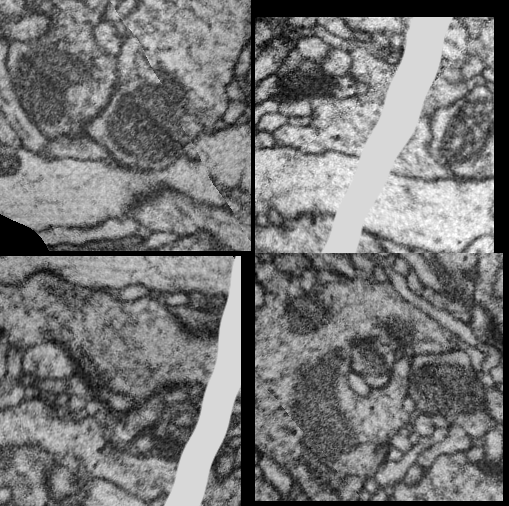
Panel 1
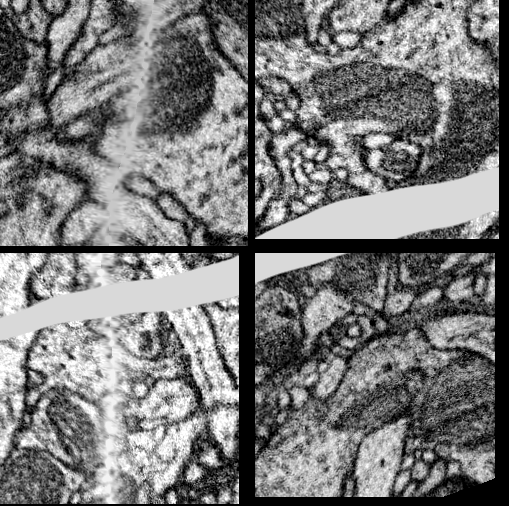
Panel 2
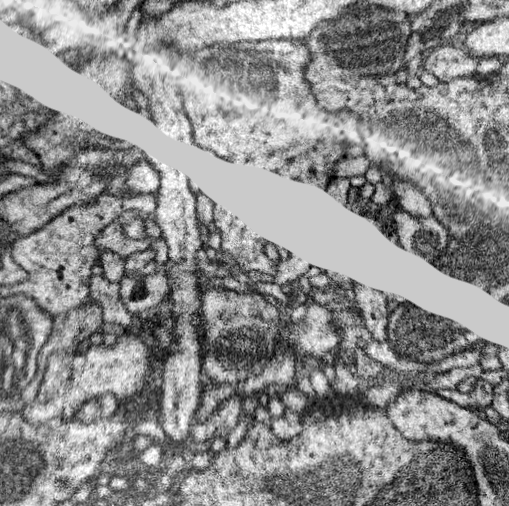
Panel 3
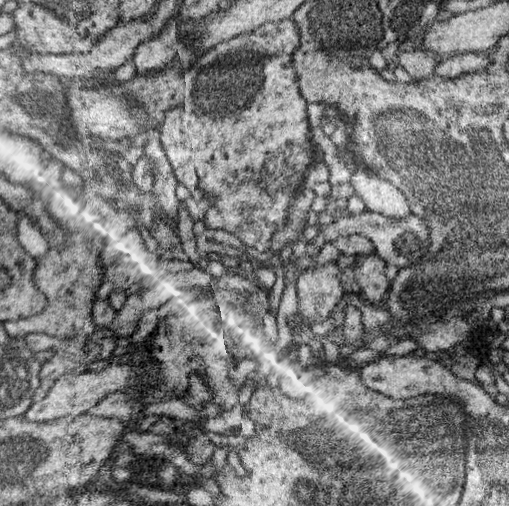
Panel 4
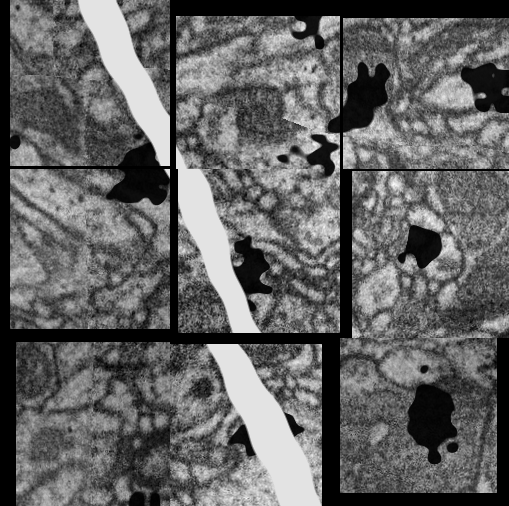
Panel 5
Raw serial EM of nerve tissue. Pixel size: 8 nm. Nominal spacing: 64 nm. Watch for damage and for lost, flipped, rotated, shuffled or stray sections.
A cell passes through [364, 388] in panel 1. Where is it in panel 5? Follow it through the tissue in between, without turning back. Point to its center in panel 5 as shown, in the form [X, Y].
[419, 214]

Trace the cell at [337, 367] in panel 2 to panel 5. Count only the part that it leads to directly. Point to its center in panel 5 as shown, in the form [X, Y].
[303, 396]

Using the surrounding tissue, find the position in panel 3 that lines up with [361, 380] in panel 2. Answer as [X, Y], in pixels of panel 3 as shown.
[311, 453]

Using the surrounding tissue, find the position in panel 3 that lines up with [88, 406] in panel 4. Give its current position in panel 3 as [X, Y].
[76, 408]

